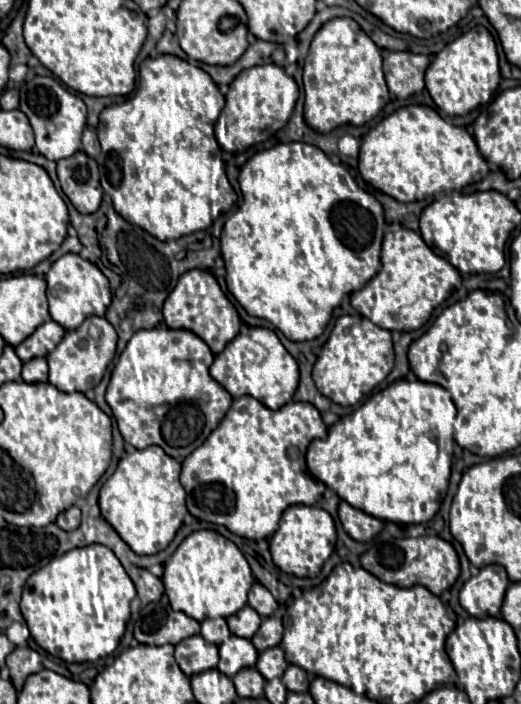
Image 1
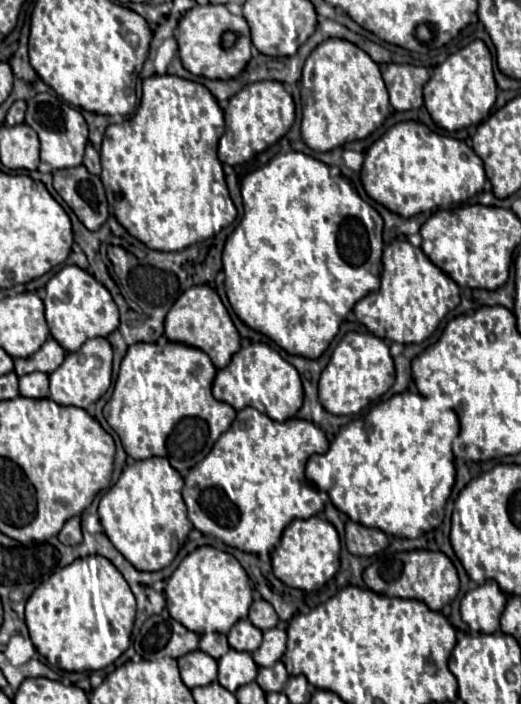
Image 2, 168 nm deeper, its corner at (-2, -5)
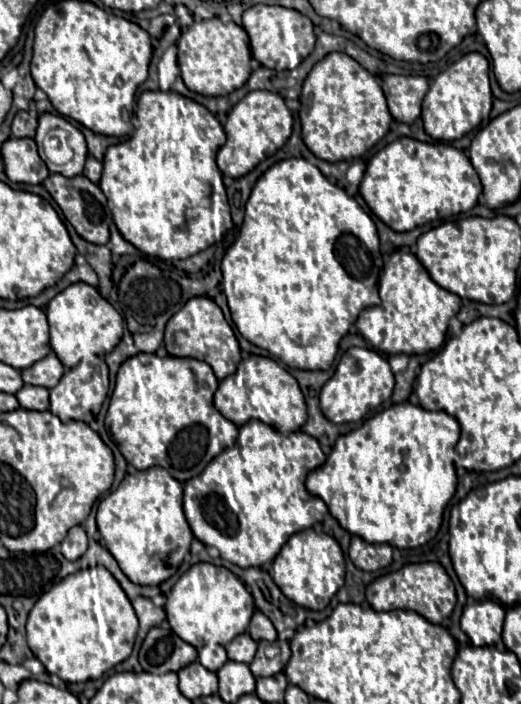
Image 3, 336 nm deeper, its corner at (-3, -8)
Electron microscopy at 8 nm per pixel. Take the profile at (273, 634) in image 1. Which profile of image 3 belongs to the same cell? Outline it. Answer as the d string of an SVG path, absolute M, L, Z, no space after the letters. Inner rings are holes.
M263 640L263 642L259 642L257 656L255 656L255 660L251 662L251 666L249 666L255 678L261 678L261 676L275 676L275 674L277 674L277 672L281 672L281 670L285 668L285 664L287 664L287 652L283 652L283 654L275 656L273 660L265 658L265 654L263 654L265 646L267 646L267 642L265 642L265 640Z

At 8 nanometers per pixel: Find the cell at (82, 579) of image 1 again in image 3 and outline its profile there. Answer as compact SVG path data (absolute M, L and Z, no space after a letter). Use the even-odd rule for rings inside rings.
M95 566L63 578L59 584L55 584L55 588L51 588L35 602L27 620L27 644L35 658L43 662L49 674L59 676L63 682L75 684L97 680L107 670L129 658L137 638L137 628L139 622L135 610L131 608L131 602L123 588L119 586L119 582L111 576L111 572L107 572L107 568Z

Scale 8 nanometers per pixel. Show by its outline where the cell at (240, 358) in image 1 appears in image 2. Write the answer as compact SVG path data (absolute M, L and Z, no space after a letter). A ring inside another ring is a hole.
M250 343L232 355L224 369L218 369L212 385L214 397L232 405L236 411L254 407L274 421L286 421L296 415L302 405L302 381L294 365L290 365L276 349L266 343Z

